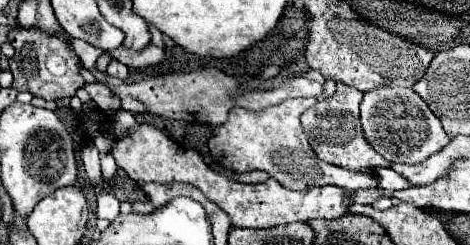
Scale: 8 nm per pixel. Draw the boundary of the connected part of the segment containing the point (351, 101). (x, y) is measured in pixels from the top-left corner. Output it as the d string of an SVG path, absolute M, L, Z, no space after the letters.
M336 85L336 93L330 99L320 99L314 107L302 113L302 127L308 135L308 141L314 149L314 153L332 165L344 167L354 173L374 173L378 167L390 167L392 163L388 159L382 159L382 155L372 147L372 143L364 137L362 123L360 123L360 101L362 93L348 87L348 85Z

